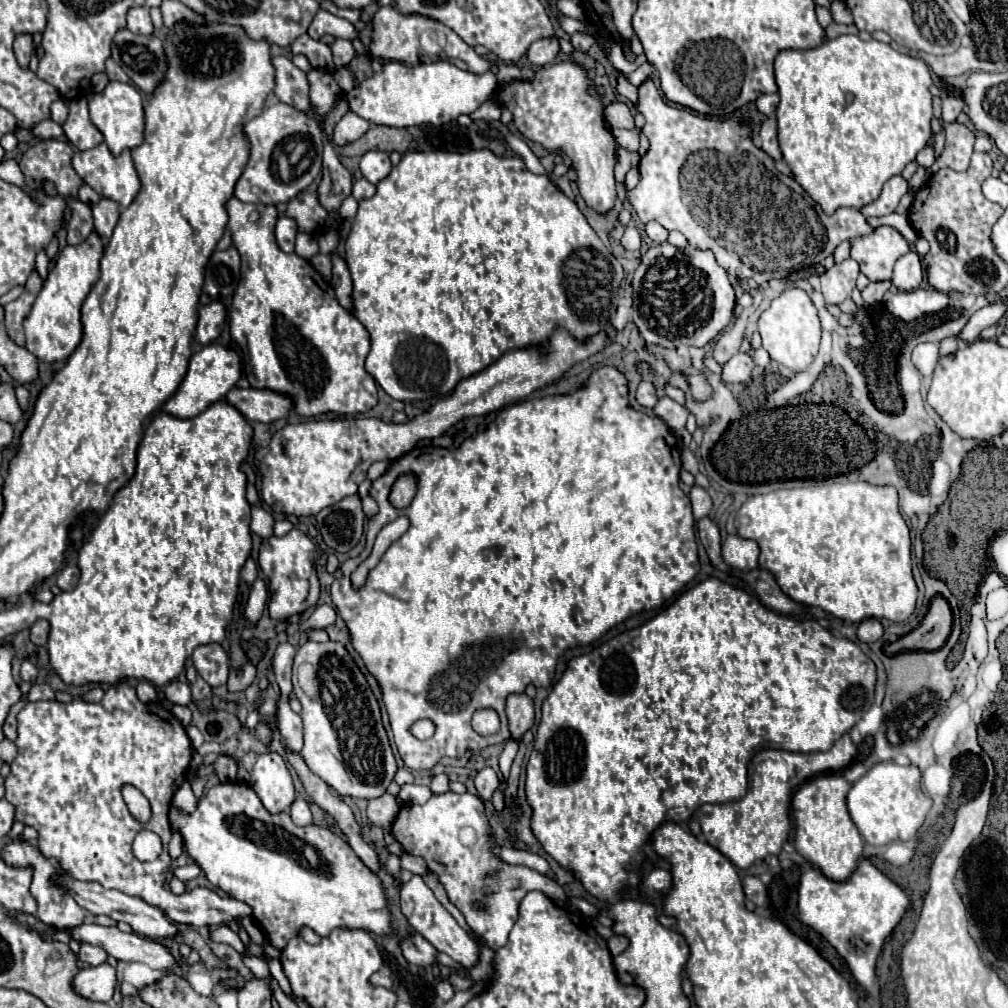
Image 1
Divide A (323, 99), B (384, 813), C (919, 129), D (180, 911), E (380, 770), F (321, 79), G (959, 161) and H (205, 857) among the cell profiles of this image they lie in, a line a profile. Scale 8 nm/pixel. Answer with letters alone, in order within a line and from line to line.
A F
B
C
D
E
G
H

